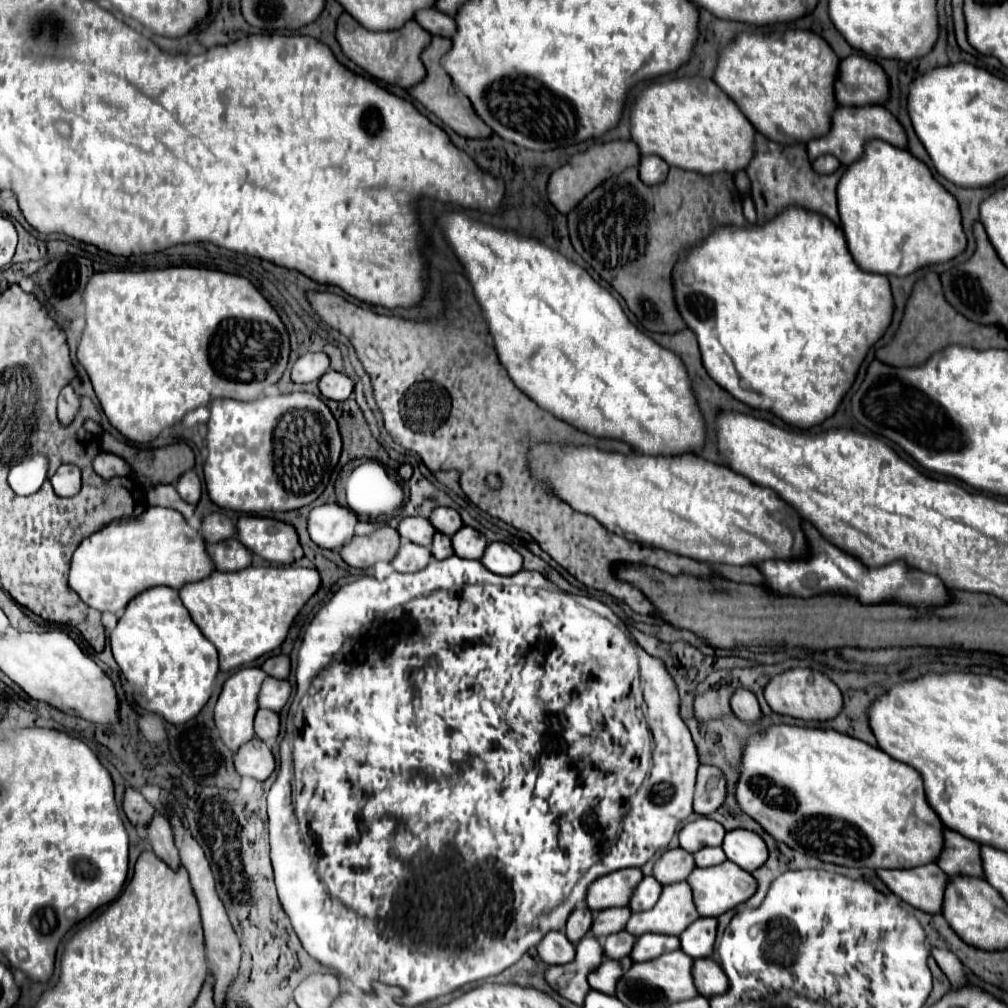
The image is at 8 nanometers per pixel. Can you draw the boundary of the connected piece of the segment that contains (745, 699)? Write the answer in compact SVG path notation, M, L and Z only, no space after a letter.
M736 689L730 699L730 707L746 723L760 719L760 715L762 715L758 701L756 701L756 695L748 689Z

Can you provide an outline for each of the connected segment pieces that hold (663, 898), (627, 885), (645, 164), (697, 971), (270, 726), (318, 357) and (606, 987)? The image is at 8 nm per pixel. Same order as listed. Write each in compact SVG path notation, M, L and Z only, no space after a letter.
M680 881L664 885L658 903L650 911L632 913L624 929L634 937L642 933L680 935L694 919L698 919L698 913L692 903L690 885Z
M618 869L610 875L598 877L590 883L586 893L586 905L592 911L602 911L610 907L624 907L628 905L632 889L642 879L640 869Z
M658 155L642 157L642 161L640 161L640 179L646 185L656 185L656 183L666 179L668 169L670 169L670 165L662 157L658 157Z
M696 959L692 965L692 979L696 985L696 991L702 997L712 997L718 995L722 991L726 991L728 981L724 971L720 971L722 967L718 963L714 963L712 959Z
M258 709L256 719L254 719L256 737L262 741L274 739L274 737L278 737L278 729L280 729L278 715L274 711L268 711L268 709Z
M304 353L292 367L292 381L294 383L310 383L318 381L330 367L330 359L326 353Z
M604 959L600 963L600 967L596 971L592 971L588 975L588 983L592 989L600 991L600 993L606 993L606 995L614 995L614 989L616 989L616 983L618 979L622 977L622 973L630 967L630 959Z

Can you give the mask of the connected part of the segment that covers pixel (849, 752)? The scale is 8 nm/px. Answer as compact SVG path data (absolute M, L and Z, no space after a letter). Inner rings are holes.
M780 723L780 725L770 725L764 731L750 735L744 741L744 749L742 755L738 759L738 781L736 781L736 801L738 807L742 809L742 813L746 813L748 817L752 817L756 823L762 825L762 829L772 835L776 841L786 843L790 849L816 857L820 861L826 863L834 863L834 865L846 865L846 867L870 867L870 869L910 869L922 863L932 863L936 861L936 857L940 855L942 849L942 821L938 819L938 815L932 811L932 807L928 805L926 797L924 797L924 789L922 789L922 777L916 769L908 767L902 761L892 759L888 753L882 753L878 747L870 747L868 743L862 743L854 737L842 735L834 729L820 729L820 727L800 727L800 725L788 725L788 723Z

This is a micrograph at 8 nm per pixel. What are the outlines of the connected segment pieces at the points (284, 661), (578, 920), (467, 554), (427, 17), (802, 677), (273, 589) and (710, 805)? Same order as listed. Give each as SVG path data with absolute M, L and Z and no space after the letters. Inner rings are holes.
M278 655L278 657L270 657L264 661L262 671L266 671L266 675L270 677L278 677L278 679L286 679L290 673L290 659L286 655Z
M578 905L578 907L570 913L570 917L568 917L568 921L566 921L564 935L576 945L576 943L588 933L590 925L592 925L592 911L590 911L588 907L584 907L584 905Z
M468 525L460 527L450 539L454 553L464 559L480 559L486 547L486 537Z
M428 7L428 9L420 9L414 13L414 21L424 27L428 33L432 35L442 35L442 37L452 37L452 33L456 31L454 27L454 19L444 15L442 11Z
M806 667L786 669L786 671L778 673L776 677L772 677L768 681L768 685L764 687L764 699L772 707L772 711L776 711L780 715L804 719L804 721L808 721L808 719L826 721L826 719L836 717L842 709L842 693L836 687L836 683L832 683L822 671L814 671L814 669L806 669Z
M250 565L230 573L212 571L206 579L184 585L180 599L202 635L218 649L220 671L232 671L280 647L294 617L318 587L320 575L310 567Z
M700 765L694 787L694 813L708 815L716 811L726 797L726 779L718 767Z

